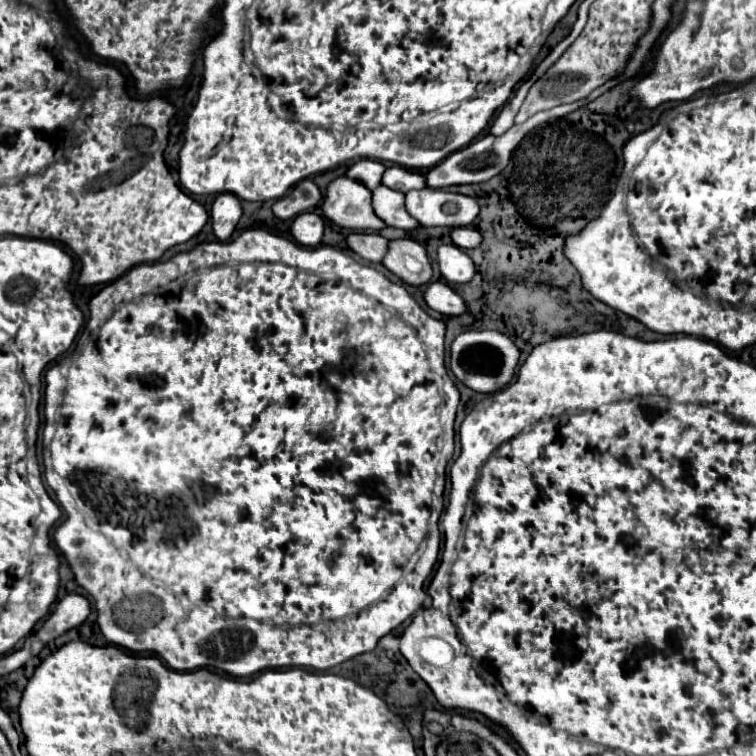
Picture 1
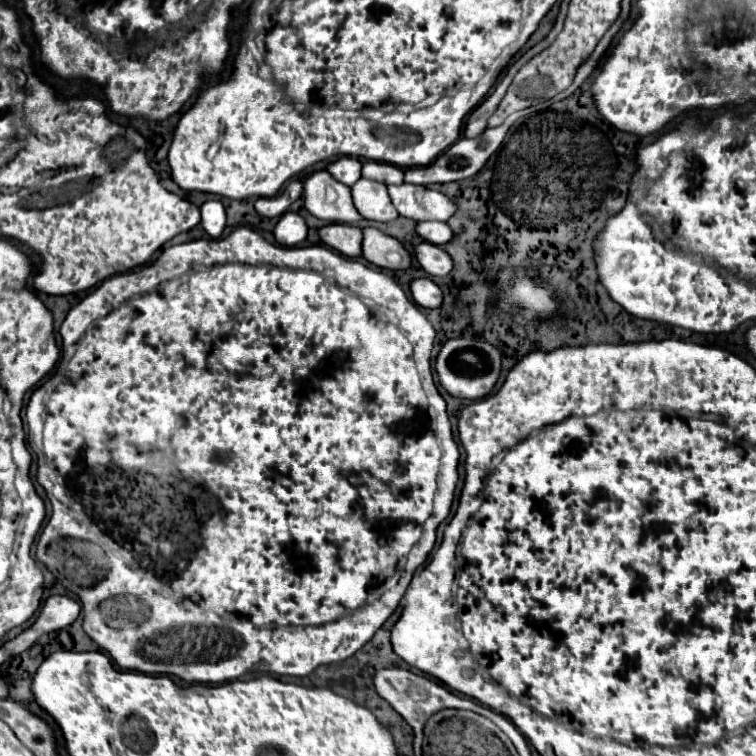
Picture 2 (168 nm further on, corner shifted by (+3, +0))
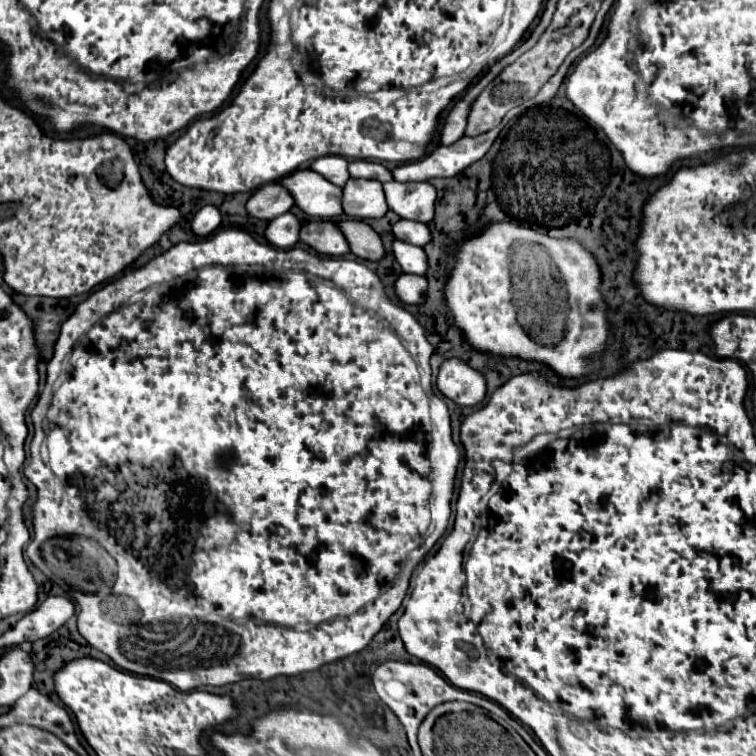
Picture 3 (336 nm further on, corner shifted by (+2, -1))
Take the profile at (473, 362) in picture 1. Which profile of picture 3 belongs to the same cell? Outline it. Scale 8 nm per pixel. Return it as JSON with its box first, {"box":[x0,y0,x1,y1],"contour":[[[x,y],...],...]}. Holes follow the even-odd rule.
{"box":[437,357,487,407],"contour":[[[451,357],[441,363],[437,387],[447,399],[453,399],[461,407],[473,407],[481,403],[487,393],[487,381],[483,373],[459,357]]]}

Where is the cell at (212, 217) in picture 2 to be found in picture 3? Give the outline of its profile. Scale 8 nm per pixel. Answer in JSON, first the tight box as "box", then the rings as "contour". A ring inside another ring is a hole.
{"box":[191,205,221,237],"contour":[[[207,205],[207,207],[199,209],[199,213],[193,217],[191,227],[193,227],[193,233],[197,233],[201,237],[207,237],[219,227],[219,223],[221,223],[219,209],[215,205]]]}

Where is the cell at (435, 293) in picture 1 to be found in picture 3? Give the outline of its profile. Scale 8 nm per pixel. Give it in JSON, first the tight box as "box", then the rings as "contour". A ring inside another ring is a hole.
{"box":[395,275,427,305],"contour":[[[401,275],[395,281],[395,291],[403,303],[419,305],[427,295],[427,279],[421,275]]]}

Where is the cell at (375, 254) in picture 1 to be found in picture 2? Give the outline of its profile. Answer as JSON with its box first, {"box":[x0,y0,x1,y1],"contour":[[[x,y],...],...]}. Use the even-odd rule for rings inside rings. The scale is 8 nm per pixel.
{"box":[318,224,362,258],"contour":[[[328,224],[318,230],[320,240],[344,256],[358,258],[362,254],[362,230],[350,224]]]}

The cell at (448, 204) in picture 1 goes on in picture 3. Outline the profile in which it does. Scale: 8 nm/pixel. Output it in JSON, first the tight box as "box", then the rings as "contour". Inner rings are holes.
{"box":[383,183,435,223],"contour":[[[383,183],[389,209],[403,219],[429,223],[435,217],[435,187],[431,183]]]}

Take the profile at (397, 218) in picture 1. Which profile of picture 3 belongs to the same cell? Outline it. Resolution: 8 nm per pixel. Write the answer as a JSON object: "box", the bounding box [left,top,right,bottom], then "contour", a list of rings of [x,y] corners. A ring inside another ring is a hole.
{"box":[343,179,389,219],"contour":[[[349,179],[343,187],[343,211],[359,219],[383,217],[389,211],[383,185],[373,179]]]}

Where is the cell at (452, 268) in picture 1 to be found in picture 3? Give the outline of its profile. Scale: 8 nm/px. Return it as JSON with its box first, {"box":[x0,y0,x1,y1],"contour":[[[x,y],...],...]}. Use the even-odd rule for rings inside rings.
{"box":[393,241,427,275],"contour":[[[395,241],[393,253],[395,253],[395,259],[405,273],[415,273],[415,275],[427,273],[427,253],[423,251],[423,247]]]}

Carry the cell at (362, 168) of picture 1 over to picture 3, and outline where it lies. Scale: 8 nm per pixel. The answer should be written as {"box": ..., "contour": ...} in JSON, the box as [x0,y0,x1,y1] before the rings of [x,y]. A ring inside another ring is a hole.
{"box":[311,155,351,187],"contour":[[[331,155],[331,157],[319,157],[311,165],[313,171],[319,171],[325,179],[329,179],[331,183],[335,183],[339,187],[343,187],[343,183],[347,183],[347,179],[351,177],[347,167],[349,167],[349,161],[347,159],[339,159],[335,155]]]}

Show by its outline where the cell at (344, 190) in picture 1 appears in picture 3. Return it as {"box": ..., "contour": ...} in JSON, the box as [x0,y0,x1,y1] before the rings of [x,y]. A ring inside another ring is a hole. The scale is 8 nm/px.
{"box":[281,169,343,219],"contour":[[[299,169],[281,181],[301,211],[313,217],[333,219],[343,215],[343,189],[331,185],[323,175],[313,169]]]}

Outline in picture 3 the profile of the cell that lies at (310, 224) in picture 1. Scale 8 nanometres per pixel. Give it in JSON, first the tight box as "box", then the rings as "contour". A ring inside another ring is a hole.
{"box":[265,213,299,249],"contour":[[[283,213],[269,223],[265,237],[279,249],[291,249],[299,241],[299,229],[299,219],[293,213]]]}

